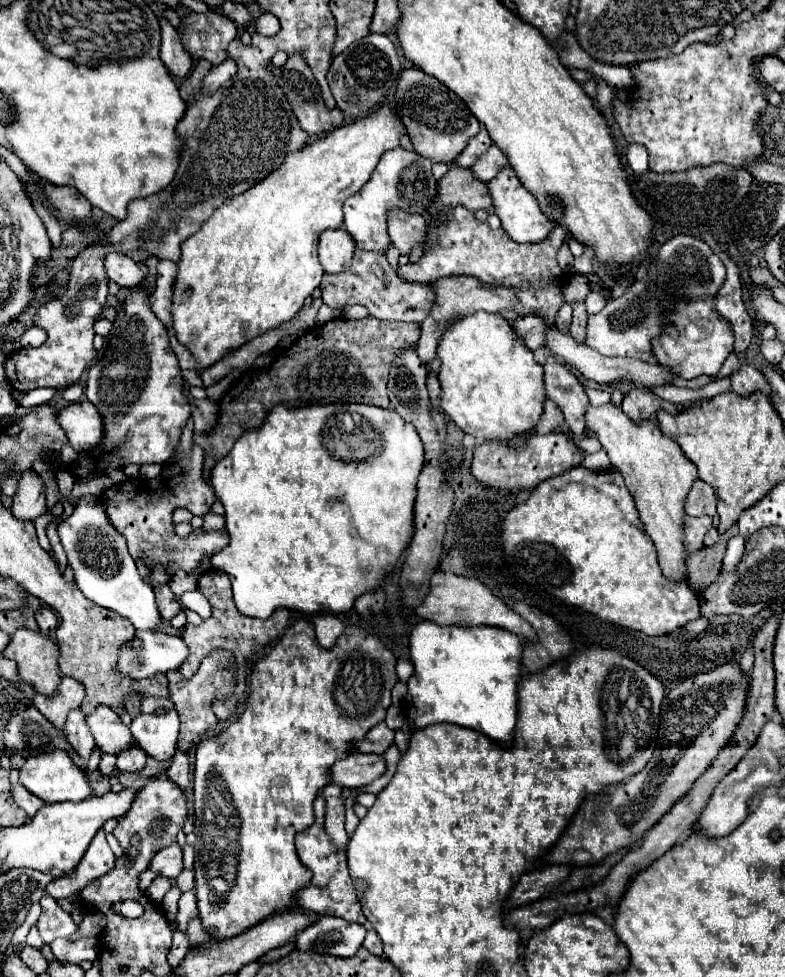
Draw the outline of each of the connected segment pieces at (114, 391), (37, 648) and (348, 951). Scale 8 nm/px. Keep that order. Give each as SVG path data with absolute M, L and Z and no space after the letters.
M144 288L132 290L124 300L124 314L120 318L122 326L108 334L102 358L88 370L86 398L98 408L104 420L104 440L92 450L80 452L78 458L70 464L70 474L74 482L88 482L92 478L104 476L110 470L122 470L128 464L164 464L172 458L182 428L190 418L190 404L182 394L182 374L178 358L170 348L166 326L154 316L148 304L148 292Z
M18 628L2 656L18 664L20 678L30 682L38 694L50 696L56 692L62 680L58 668L60 648L50 636L28 628Z
M318 916L318 920L296 934L296 948L328 952L332 956L352 956L362 946L366 928L336 916Z

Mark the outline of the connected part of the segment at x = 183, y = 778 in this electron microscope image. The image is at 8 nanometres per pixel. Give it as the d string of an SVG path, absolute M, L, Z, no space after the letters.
M176 752L176 756L172 758L170 768L166 770L166 776L182 790L188 792L190 788L190 764L188 764L188 756L184 752Z

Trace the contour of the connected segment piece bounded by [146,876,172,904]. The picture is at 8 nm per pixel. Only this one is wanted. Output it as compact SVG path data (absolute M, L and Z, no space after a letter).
M158 876L146 892L148 892L148 896L150 896L150 900L152 900L152 902L160 904L160 902L162 902L162 898L164 898L164 894L168 892L168 888L170 888L170 886L172 886L172 884L170 884L170 880L168 880L168 878Z

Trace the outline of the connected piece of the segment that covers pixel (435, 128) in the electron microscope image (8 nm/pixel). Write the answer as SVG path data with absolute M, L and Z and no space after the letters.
M408 68L400 74L394 102L396 114L408 130L414 152L432 162L452 164L456 156L466 148L468 140L480 130L480 122L468 110L464 100L458 98L452 90L448 90L440 80L428 76L420 68Z

